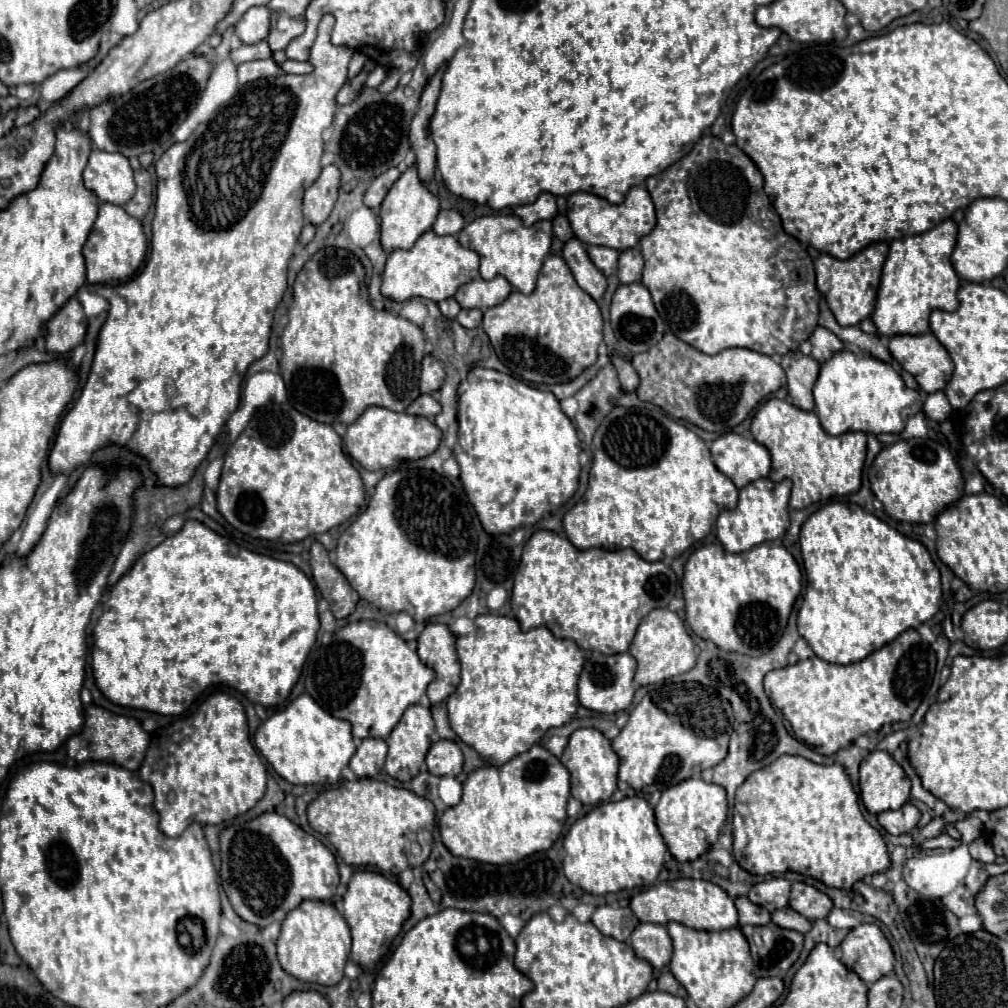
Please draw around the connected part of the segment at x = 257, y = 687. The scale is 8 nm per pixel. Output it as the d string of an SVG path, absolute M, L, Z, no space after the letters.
M187 519L181 531L167 537L163 543L159 543L151 551L143 553L135 561L131 571L127 575L123 575L117 581L117 585L111 589L107 601L103 603L103 613L97 619L97 625L93 629L93 637L95 637L93 675L95 675L95 683L101 689L101 693L107 699L111 699L113 703L123 705L123 707L147 709L147 711L161 713L161 715L179 715L179 713L187 711L197 701L197 697L211 685L229 685L241 693L247 693L247 697L251 701L257 701L261 705L279 705L289 697L291 687L299 679L303 663L315 643L317 631L319 631L319 615L317 615L315 587L299 567L295 567L293 563L287 563L287 561L279 561L279 559L243 549L237 543L233 543L231 539L225 539L219 533L211 531L203 523L199 523L195 519Z

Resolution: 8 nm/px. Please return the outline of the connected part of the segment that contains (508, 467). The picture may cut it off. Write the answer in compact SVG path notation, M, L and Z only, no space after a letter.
M473 367L459 385L457 421L459 439L453 453L461 467L461 483L487 533L501 535L521 525L535 525L545 511L553 511L573 497L581 471L579 437L551 391L541 391L495 369Z

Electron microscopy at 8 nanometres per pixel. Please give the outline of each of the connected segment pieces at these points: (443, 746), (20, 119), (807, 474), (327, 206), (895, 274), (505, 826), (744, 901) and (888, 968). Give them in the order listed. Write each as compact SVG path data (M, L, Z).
M439 739L435 741L425 757L427 769L433 775L459 775L463 767L463 753L459 751L459 745L451 739Z
M21 107L17 109L17 117L15 117L15 127L23 127L23 125L29 125L35 117L39 115L39 109L37 107Z
M771 397L757 409L751 421L751 435L771 453L769 479L781 481L787 477L793 481L789 499L793 509L803 509L811 503L831 497L843 497L855 493L861 487L867 443L867 435L861 431L843 433L839 437L827 435L813 411L803 411L785 399Z
M335 165L323 167L319 179L313 181L305 191L303 215L307 221L311 221L313 225L319 225L329 217L333 203L337 201L339 181L341 181L341 173Z
M953 219L941 221L937 227L895 239L889 245L889 255L883 265L881 287L877 293L877 305L871 315L877 331L891 335L919 335L929 329L929 315L933 309L957 311L957 291L961 287L961 279L951 263L951 253L957 245L957 225Z
M533 745L503 765L483 765L471 771L463 783L461 803L441 815L439 833L445 847L457 857L495 865L515 863L553 845L567 819L567 799L567 767L545 747Z
M737 897L735 907L739 913L739 925L763 925L771 921L771 915L767 909L751 903L747 897Z
M875 923L853 927L843 939L841 951L841 961L865 983L875 983L875 979L893 971L895 955L891 943Z

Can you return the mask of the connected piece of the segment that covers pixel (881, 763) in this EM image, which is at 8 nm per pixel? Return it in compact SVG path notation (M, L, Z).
M871 751L861 763L859 787L867 811L879 813L907 803L911 781L887 751Z

